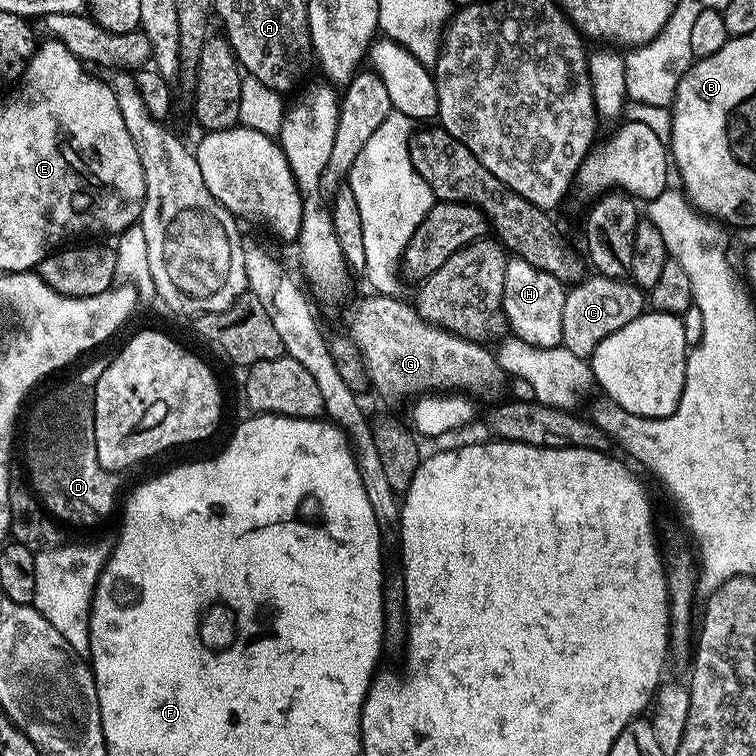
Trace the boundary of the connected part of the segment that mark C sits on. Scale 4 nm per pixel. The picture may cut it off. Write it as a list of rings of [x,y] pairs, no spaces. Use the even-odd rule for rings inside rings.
[[[599,274],[589,275],[578,284],[571,285],[566,291],[566,306],[562,306],[562,346],[570,350],[570,354],[578,354],[585,358],[591,358],[595,347],[604,338],[607,338],[616,330],[621,330],[628,322],[632,322],[646,311],[646,292],[631,279],[615,280]]]

